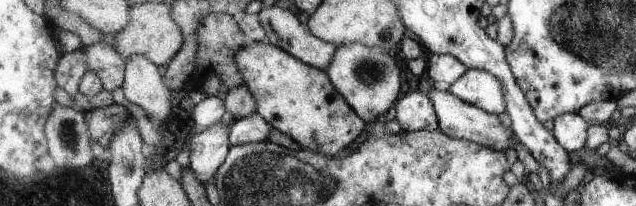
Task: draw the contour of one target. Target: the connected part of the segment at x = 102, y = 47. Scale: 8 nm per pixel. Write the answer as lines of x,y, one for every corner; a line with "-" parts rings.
101,41
88,45
82,52
86,56
89,70
98,72
104,89
113,92
124,86
125,60
116,52
116,48

